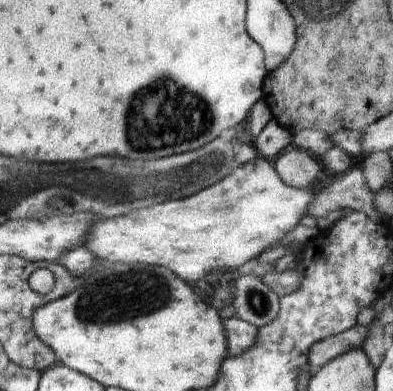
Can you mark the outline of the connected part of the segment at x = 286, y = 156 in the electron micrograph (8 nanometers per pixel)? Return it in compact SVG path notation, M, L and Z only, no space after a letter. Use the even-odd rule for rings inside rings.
M295 146L287 147L272 163L281 180L293 188L307 188L324 174L321 164Z

